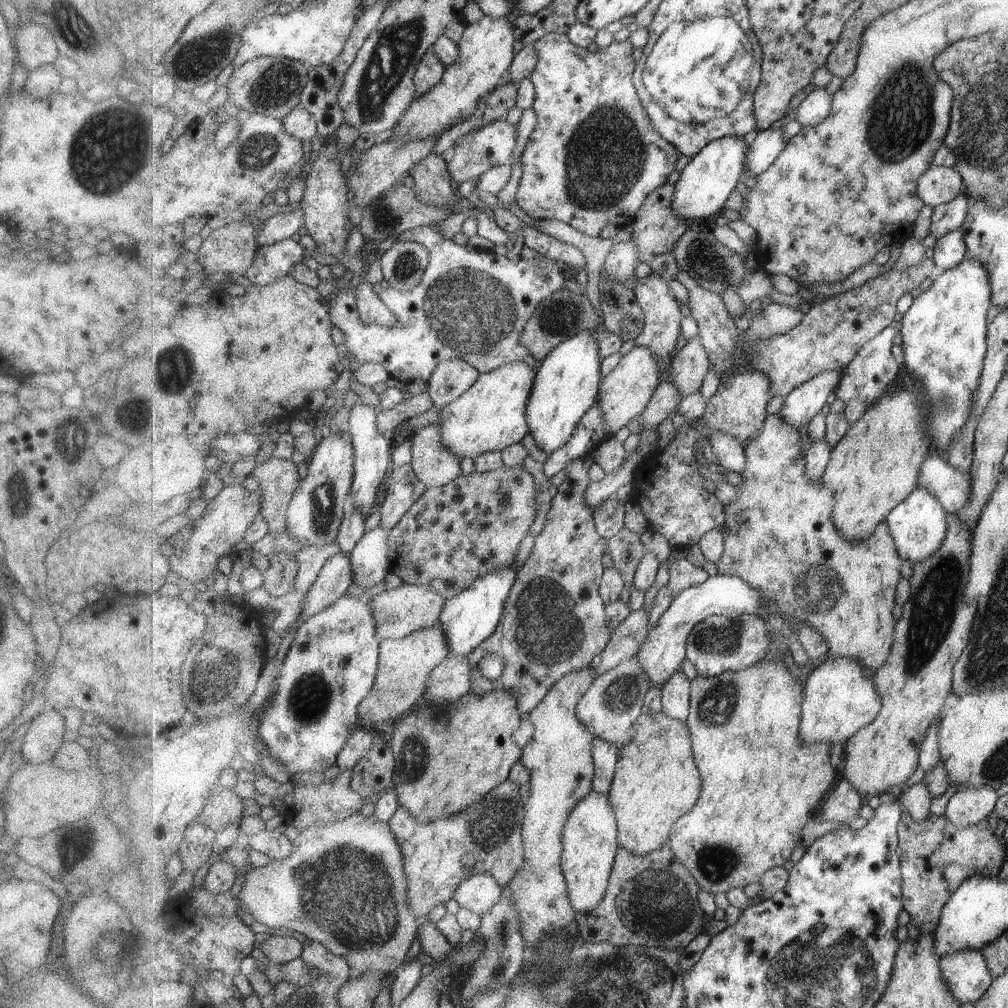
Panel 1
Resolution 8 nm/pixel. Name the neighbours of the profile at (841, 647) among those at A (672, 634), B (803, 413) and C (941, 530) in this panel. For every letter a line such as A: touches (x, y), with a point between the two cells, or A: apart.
A: touches (749, 584)
B: touches (786, 422)
C: touches (894, 540)

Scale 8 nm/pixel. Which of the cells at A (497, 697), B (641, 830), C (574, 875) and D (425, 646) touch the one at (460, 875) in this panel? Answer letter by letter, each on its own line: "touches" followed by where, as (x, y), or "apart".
A: touches (452, 815)
B: apart
C: apart
D: apart

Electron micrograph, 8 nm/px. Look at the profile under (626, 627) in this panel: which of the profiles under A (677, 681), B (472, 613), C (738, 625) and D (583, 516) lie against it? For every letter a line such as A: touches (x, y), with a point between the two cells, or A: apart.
A: apart
B: apart
C: apart
D: touches (605, 647)

